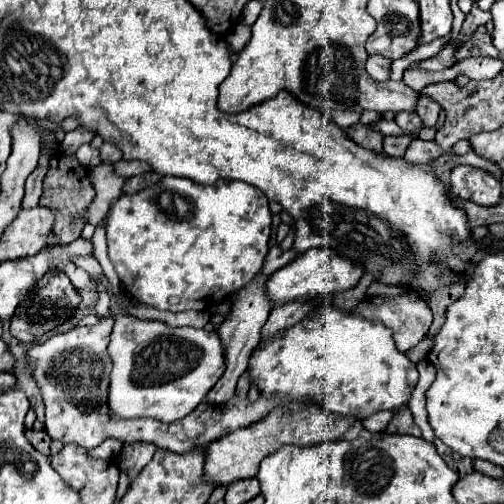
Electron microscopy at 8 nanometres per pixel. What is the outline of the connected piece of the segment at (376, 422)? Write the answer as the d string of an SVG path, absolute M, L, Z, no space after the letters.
M379 411L373 417L365 419L363 421L363 427L369 429L369 431L373 431L373 433L377 433L377 431L383 431L387 427L389 419L391 419L391 411Z

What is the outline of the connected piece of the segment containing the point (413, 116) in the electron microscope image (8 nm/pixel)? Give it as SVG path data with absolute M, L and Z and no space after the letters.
M411 111L397 113L395 123L401 127L403 135L407 135L407 137L415 137L415 133L417 133L417 131L423 127L423 123L421 123L419 115L417 115L417 113L411 113Z

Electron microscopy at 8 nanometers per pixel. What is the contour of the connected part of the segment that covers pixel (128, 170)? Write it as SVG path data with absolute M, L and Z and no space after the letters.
M119 161L115 163L115 173L123 175L123 177L133 177L133 175L141 175L151 171L151 167L143 161Z

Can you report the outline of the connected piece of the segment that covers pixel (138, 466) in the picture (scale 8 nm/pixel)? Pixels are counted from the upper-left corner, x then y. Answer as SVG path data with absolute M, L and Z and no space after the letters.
M133 443L133 445L123 445L121 453L115 459L115 465L119 467L119 471L125 471L129 477L129 483L139 475L139 471L143 471L143 467L151 461L153 453L155 453L155 445L151 443Z

